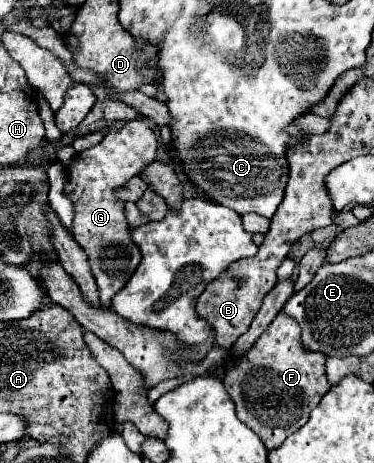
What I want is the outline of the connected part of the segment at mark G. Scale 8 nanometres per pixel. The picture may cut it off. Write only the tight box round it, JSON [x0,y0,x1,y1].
[64,119,156,307]

